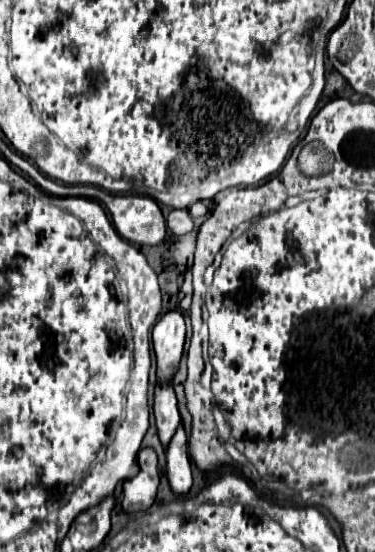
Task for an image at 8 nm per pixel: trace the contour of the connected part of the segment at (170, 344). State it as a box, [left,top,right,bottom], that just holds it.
[153,310,185,380]

